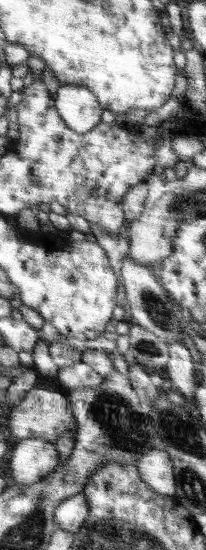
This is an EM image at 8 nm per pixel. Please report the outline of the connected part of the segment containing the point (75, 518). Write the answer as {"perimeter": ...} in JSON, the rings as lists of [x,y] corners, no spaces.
{"perimeter":[[[83,493],[66,498],[55,512],[55,530],[65,529],[77,533],[83,522],[87,521],[89,512],[89,503]]]}

